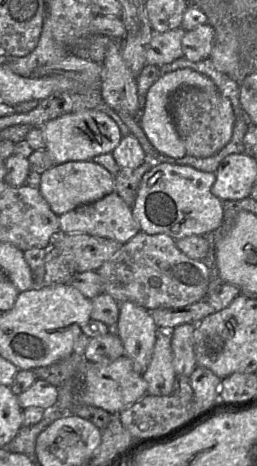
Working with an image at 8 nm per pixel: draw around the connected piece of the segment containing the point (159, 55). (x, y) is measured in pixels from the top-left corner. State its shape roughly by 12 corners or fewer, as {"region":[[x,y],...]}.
{"region":[[181,27],[153,32],[146,64],[161,66],[183,56]]}

